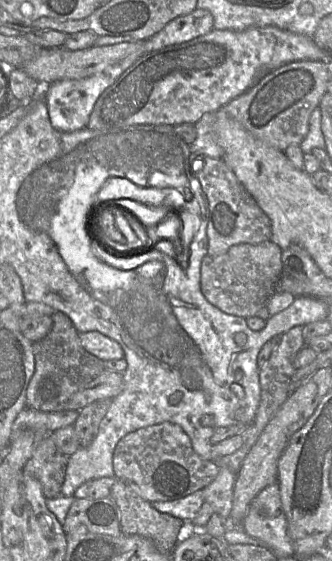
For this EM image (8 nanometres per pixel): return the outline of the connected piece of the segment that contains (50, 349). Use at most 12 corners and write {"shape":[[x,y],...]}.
{"shape":[[63,312],[33,342],[26,408],[63,409],[105,371]]}

